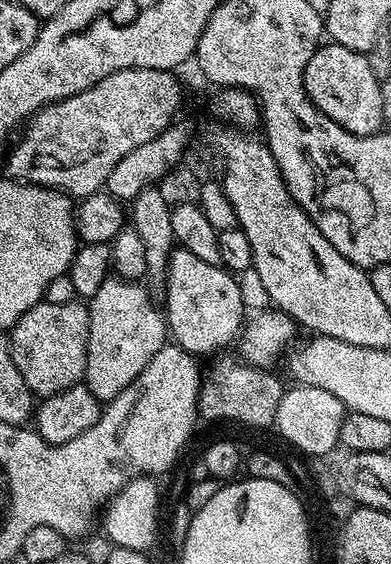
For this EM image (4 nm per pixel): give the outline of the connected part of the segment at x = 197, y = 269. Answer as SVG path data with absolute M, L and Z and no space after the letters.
M173 248L168 268L166 270L166 284L163 286L164 305L162 301L162 312L166 318L166 324L171 340L180 348L193 355L200 353L219 354L228 344L235 342L239 338L245 324L244 317L244 293L240 290L240 285L229 270L222 264L206 263L206 259L198 259L194 251Z

